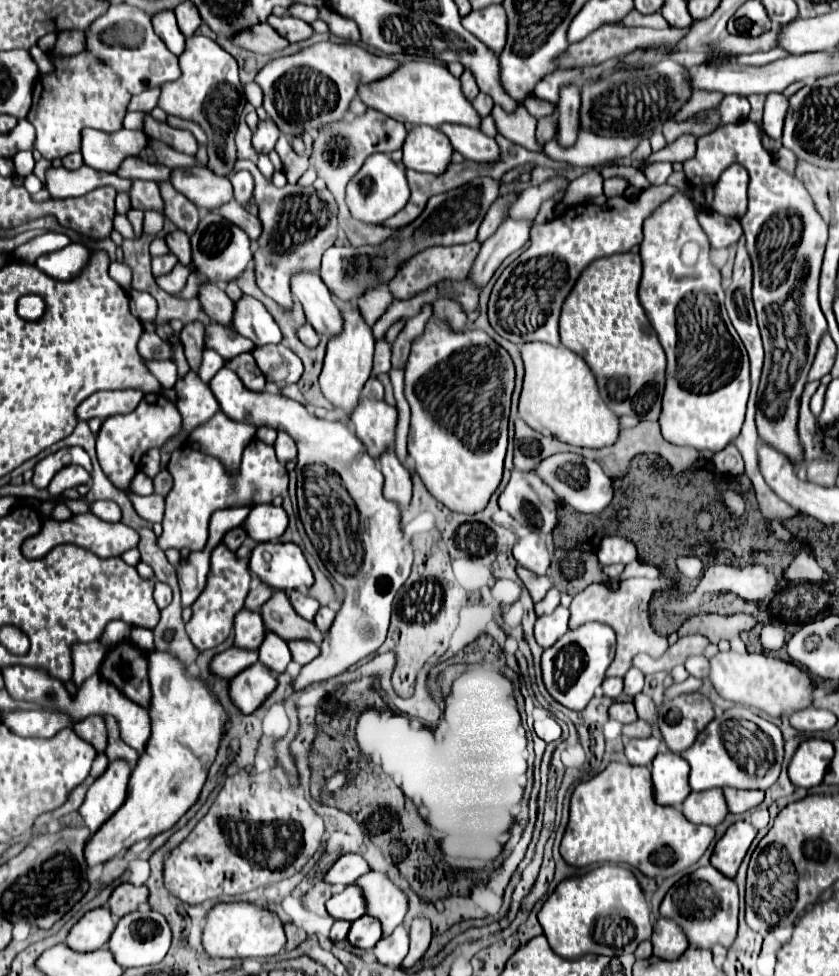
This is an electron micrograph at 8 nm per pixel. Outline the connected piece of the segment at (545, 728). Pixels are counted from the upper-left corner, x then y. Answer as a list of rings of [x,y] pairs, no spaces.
[[[550,716],[536,718],[536,720],[534,720],[534,730],[536,730],[536,734],[538,734],[544,742],[554,742],[554,740],[558,740],[558,738],[562,736],[560,724],[558,724],[554,718],[550,718]]]

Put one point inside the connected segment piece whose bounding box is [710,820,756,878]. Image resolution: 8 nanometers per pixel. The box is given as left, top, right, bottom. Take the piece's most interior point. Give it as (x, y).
(730, 850)

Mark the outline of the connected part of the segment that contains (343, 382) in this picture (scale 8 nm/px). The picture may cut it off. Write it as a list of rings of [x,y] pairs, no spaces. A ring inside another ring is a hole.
[[[354,300],[350,302],[350,308],[342,312],[342,320],[344,320],[342,332],[328,340],[324,368],[322,368],[322,374],[320,374],[320,388],[322,388],[324,396],[334,406],[342,408],[346,412],[346,416],[350,416],[350,412],[354,410],[354,404],[358,404],[358,400],[360,400],[360,390],[362,390],[364,382],[372,374],[374,336],[372,336],[372,330],[366,324],[366,320],[362,318]]]

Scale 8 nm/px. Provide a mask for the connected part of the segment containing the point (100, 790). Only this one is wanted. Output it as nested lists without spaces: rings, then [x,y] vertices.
[[[112,762],[108,770],[90,786],[84,804],[80,806],[82,824],[90,834],[98,828],[124,804],[126,788],[130,778],[130,766],[126,762]]]

